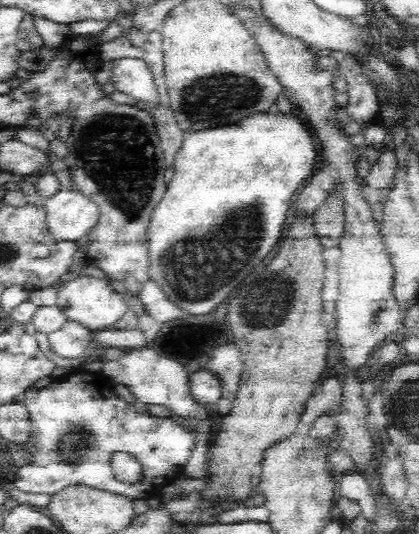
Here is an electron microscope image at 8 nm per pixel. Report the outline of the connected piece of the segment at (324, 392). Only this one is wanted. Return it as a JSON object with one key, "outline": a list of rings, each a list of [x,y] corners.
{"outline":[[[332,378],[318,384],[316,391],[306,402],[306,412],[302,414],[302,420],[298,425],[299,432],[307,433],[307,430],[322,414],[328,414],[334,406],[339,405],[342,389],[339,379]]]}

